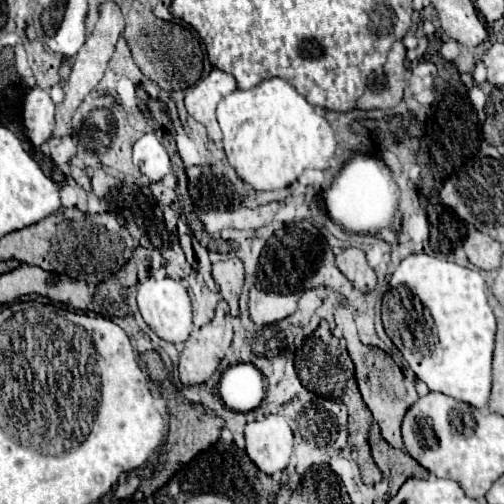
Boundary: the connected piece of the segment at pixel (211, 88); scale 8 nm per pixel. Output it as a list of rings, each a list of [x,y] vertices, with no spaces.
[[[213,69],[201,83],[197,83],[185,91],[187,113],[207,127],[207,133],[217,147],[221,147],[221,129],[217,125],[215,107],[223,95],[227,95],[235,89],[237,89],[237,83],[235,83],[233,75]]]

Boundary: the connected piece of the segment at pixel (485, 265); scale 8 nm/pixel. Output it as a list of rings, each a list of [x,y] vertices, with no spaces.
[[[471,229],[463,242],[463,249],[465,249],[471,265],[475,265],[483,271],[491,271],[501,265],[503,247],[487,233]]]

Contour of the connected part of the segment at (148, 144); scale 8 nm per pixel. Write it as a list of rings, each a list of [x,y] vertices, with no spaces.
[[[153,133],[143,135],[133,145],[133,163],[141,169],[141,173],[149,181],[159,181],[167,173],[171,173],[171,161],[165,151],[165,147],[159,143],[159,139]]]

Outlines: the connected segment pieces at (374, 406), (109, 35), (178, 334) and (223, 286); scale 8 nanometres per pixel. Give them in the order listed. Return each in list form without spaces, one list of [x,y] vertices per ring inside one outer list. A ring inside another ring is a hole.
[[[341,311],[341,313],[335,313],[337,317],[337,325],[341,325],[343,329],[343,337],[347,341],[347,351],[349,351],[349,357],[353,359],[355,363],[355,377],[357,377],[357,385],[359,385],[359,391],[363,395],[363,401],[367,403],[367,407],[371,409],[373,413],[373,419],[379,423],[381,427],[381,435],[383,439],[395,447],[395,449],[403,449],[403,441],[401,441],[401,419],[405,415],[405,411],[413,405],[413,401],[407,397],[405,393],[405,383],[403,383],[403,373],[401,369],[393,363],[393,359],[383,353],[381,349],[377,347],[365,347],[359,337],[357,337],[357,329],[355,327],[349,327],[349,325],[355,325],[353,319],[347,319],[347,315]]]
[[[103,3],[99,7],[99,21],[95,25],[95,31],[91,37],[87,37],[85,45],[79,49],[79,53],[75,55],[75,65],[73,65],[73,71],[69,75],[69,87],[67,87],[67,95],[65,95],[65,101],[61,105],[57,105],[57,125],[55,125],[55,131],[53,131],[53,137],[63,137],[63,135],[71,135],[73,133],[73,127],[71,127],[71,117],[73,113],[79,109],[79,105],[83,103],[85,95],[97,87],[97,83],[103,79],[103,73],[109,65],[109,59],[113,55],[113,49],[115,49],[115,43],[119,39],[119,35],[123,33],[125,29],[125,21],[123,21],[123,15],[121,15],[121,9],[115,5],[115,3]]]
[[[149,277],[145,283],[139,285],[137,303],[139,303],[139,311],[145,319],[145,323],[153,329],[153,333],[159,339],[169,341],[169,343],[183,343],[189,337],[189,333],[193,329],[191,299],[189,299],[187,289],[179,281],[173,281],[169,277],[163,277],[163,279]]]
[[[237,257],[213,263],[213,279],[221,297],[229,303],[231,315],[239,315],[239,293],[243,287],[243,263]]]

